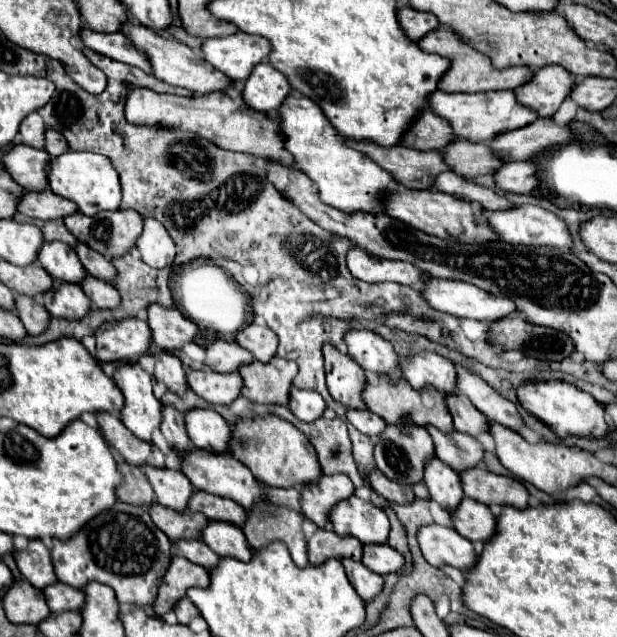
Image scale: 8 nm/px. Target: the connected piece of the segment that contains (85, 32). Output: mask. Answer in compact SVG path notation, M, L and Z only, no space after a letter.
M82 27L80 39L86 47L90 47L106 57L140 67L142 71L150 73L150 65L148 65L146 57L140 51L136 51L136 47L122 33L98 33L98 31L92 31L90 27Z

